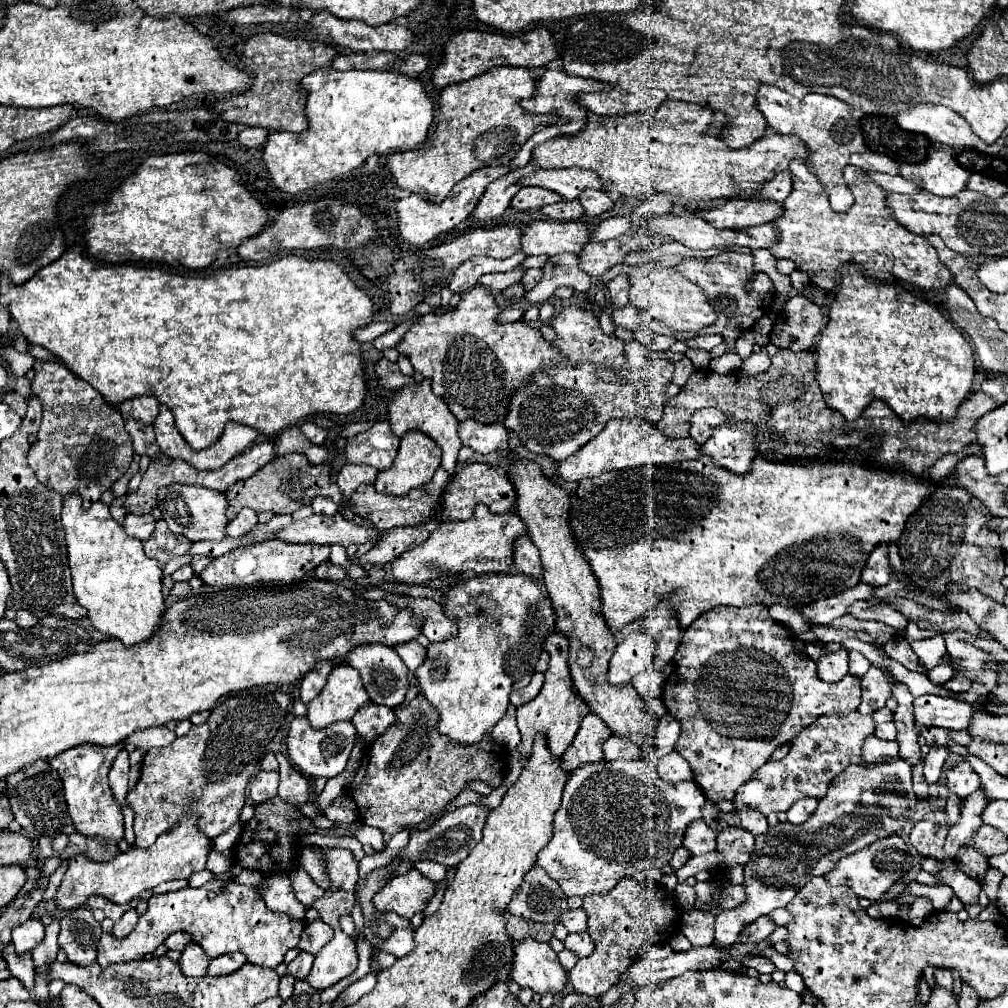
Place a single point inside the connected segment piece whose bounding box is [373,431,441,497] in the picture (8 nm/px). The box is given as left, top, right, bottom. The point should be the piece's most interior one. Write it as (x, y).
(418, 458)

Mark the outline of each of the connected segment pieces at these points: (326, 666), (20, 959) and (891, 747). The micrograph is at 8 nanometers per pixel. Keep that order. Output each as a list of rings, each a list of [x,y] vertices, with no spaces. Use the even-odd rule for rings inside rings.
[[[321,661],[321,663],[315,665],[313,671],[309,671],[303,677],[301,689],[299,689],[299,697],[301,697],[301,701],[305,705],[311,703],[323,691],[323,687],[327,685],[327,677],[329,677],[331,669],[333,669],[333,663],[331,661]]]
[[[9,943],[9,945],[5,947],[5,961],[7,961],[7,967],[9,967],[11,975],[17,977],[27,989],[33,989],[33,977],[35,977],[35,971],[33,971],[31,953],[17,955],[17,953],[13,951],[13,945]]]
[[[869,735],[863,743],[863,759],[867,763],[877,763],[883,757],[893,757],[897,755],[897,743],[895,741],[883,741],[877,739],[875,735]]]

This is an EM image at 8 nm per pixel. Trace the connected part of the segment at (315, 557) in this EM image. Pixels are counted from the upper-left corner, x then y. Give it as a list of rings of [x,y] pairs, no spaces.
[[[271,539],[271,541],[255,543],[251,547],[235,549],[223,557],[213,559],[199,577],[213,587],[229,587],[229,585],[241,587],[241,585],[251,585],[259,581],[291,583],[305,577],[319,563],[327,561],[327,557],[329,557],[329,547],[323,547],[323,545],[295,545],[295,543],[281,543],[279,539]]]

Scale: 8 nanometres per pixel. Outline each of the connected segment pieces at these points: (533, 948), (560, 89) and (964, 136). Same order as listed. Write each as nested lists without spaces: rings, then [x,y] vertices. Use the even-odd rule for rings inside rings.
[[[525,939],[515,945],[511,979],[539,995],[561,993],[567,985],[567,969],[559,963],[549,943]]]
[[[555,69],[555,71],[545,71],[537,83],[535,83],[535,95],[531,99],[525,99],[521,101],[521,107],[525,107],[527,111],[531,113],[549,113],[549,115],[557,115],[563,119],[563,123],[559,125],[551,125],[547,127],[543,139],[551,139],[551,137],[557,137],[557,135],[575,135],[585,119],[587,119],[587,111],[577,103],[577,93],[591,93],[591,91],[609,91],[609,83],[601,83],[601,81],[595,81],[595,79],[585,79],[585,77],[571,77],[567,75],[565,71],[561,69]]]
[[[923,103],[907,107],[899,111],[895,119],[905,131],[927,135],[929,139],[945,143],[955,149],[970,148],[989,155],[989,145],[971,131],[969,123],[961,119],[961,115],[943,105]]]

